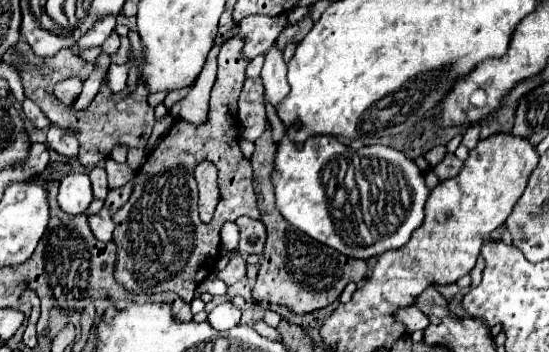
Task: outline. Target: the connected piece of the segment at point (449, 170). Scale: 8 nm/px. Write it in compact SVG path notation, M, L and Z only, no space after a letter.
M446 153L446 157L434 167L434 173L440 181L444 181L444 179L450 179L456 173L460 173L460 169L462 169L462 161L456 159L454 153Z

